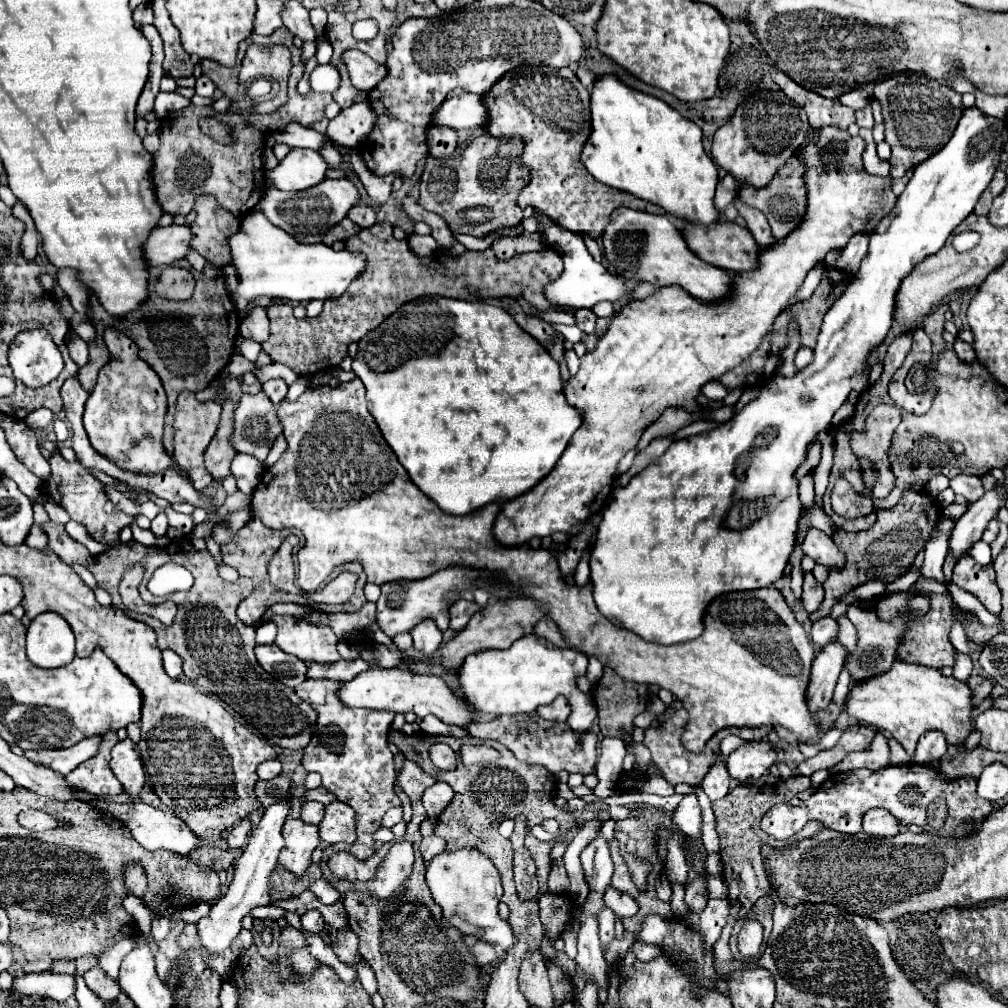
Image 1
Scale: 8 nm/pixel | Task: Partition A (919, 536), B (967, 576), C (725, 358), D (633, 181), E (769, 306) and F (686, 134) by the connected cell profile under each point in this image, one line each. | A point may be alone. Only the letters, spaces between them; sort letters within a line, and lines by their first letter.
A
B
C E
D F

